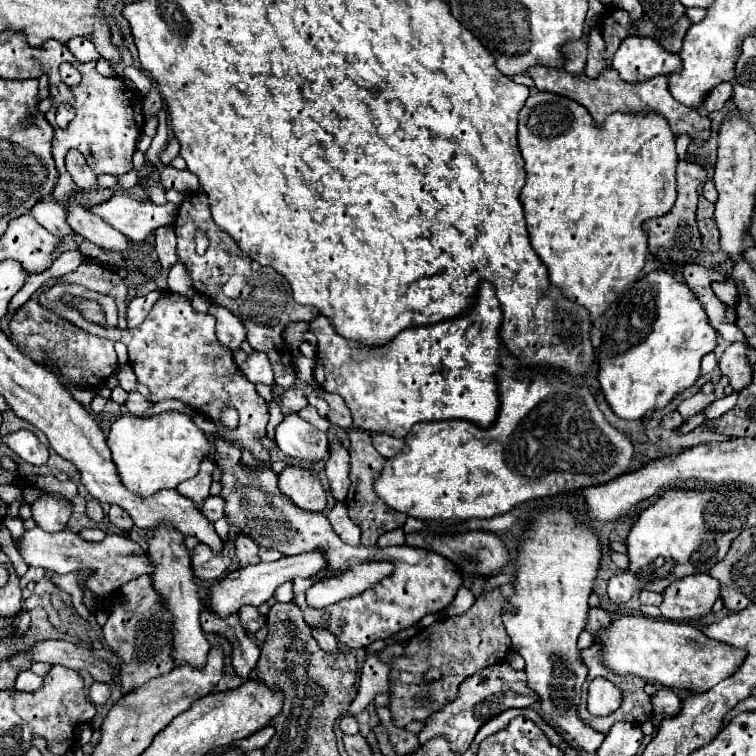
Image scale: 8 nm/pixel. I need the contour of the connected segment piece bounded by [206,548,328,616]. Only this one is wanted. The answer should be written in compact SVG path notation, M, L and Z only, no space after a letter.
M316 548L316 550L310 550L310 552L302 552L302 554L296 554L296 556L282 556L280 560L276 562L268 562L268 564L254 564L254 566L244 566L240 570L234 570L230 572L224 580L216 582L210 590L210 596L206 600L206 604L210 604L210 608L220 614L220 616L228 616L232 612L238 612L242 606L246 604L252 604L252 606L260 606L264 604L272 594L274 590L288 582L288 580L294 580L298 576L302 578L312 578L316 576L318 572L326 570L328 568L328 560L326 560L326 554Z

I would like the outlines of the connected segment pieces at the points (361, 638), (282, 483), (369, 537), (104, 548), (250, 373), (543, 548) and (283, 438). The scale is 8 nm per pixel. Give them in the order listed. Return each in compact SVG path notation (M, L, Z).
M408 544L388 546L382 548L382 560L390 560L394 564L394 572L390 576L370 586L366 592L342 600L340 604L334 604L324 610L308 608L304 600L304 590L308 586L302 578L296 580L294 602L300 606L304 620L310 624L310 628L322 628L332 632L338 638L338 642L342 642L348 648L364 648L378 638L386 640L398 630L420 622L426 614L436 614L444 610L454 600L456 590L462 584L462 578L456 572L454 564L450 564L444 556L438 556L436 552L424 548L412 548Z
M286 468L278 474L278 488L302 510L322 512L326 508L326 490L310 470Z
M358 430L350 432L348 450L350 450L350 480L352 480L352 486L350 486L350 492L346 498L348 514L362 528L362 544L374 546L378 536L404 526L406 516L402 516L400 512L394 512L392 508L386 508L386 504L382 504L382 500L378 500L378 494L374 492L374 480L378 480L378 476L386 464L386 458L376 452L376 448L372 444L372 434L358 432Z
M32 528L22 534L18 546L28 566L40 566L58 574L66 574L74 570L84 572L84 578L82 578L84 588L92 590L98 596L110 596L124 582L134 580L142 574L154 572L154 564L148 558L148 552L144 552L138 542L126 536L118 536L118 534L106 534L102 542L86 542L70 528L56 532L56 534L48 534L40 528Z
M252 352L248 360L240 366L242 374L252 382L252 384L266 384L274 386L274 372L268 362L268 356L262 352Z
M552 510L540 514L530 530L526 532L526 538L522 540L522 548L516 562L516 594L508 600L504 608L504 626L512 638L512 648L522 654L526 660L526 676L528 686L534 690L540 698L542 714L546 714L580 750L594 754L604 734L594 732L590 726L586 726L578 718L578 706L580 706L580 690L586 680L586 666L580 658L580 652L576 648L578 634L586 626L588 616L588 596L592 592L592 580L596 578L600 562L600 542L594 532L590 532L588 524L578 524L566 510Z
M298 414L286 416L276 428L276 446L290 458L308 462L328 460L328 438L324 432L302 420Z

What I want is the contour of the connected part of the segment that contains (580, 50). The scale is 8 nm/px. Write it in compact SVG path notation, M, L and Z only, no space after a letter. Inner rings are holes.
M572 40L564 46L564 54L568 54L568 62L564 64L566 72L584 72L586 68L586 52L588 44L584 40Z

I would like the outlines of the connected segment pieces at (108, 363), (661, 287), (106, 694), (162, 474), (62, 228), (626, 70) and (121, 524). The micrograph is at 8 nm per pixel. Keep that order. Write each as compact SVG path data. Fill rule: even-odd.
M46 284L38 292L34 292L32 298L16 312L14 320L10 322L10 340L16 344L18 350L26 352L32 360L36 360L40 364L46 364L44 358L48 356L66 380L70 380L78 386L86 386L86 388L102 388L102 384L118 370L114 342L92 336L92 334L84 332L82 328L70 324L68 320L60 318L52 310L46 310L38 302L38 298L48 288L50 288L50 284Z
M650 272L624 292L614 316L608 322L608 330L604 332L598 352L600 390L616 416L624 420L640 420L650 412L666 408L686 388L694 386L700 376L702 356L712 352L714 348L716 330L708 324L704 308L700 306L694 292L686 284L676 282L666 272Z
M95 682L90 687L90 700L95 705L103 705L107 702L110 697L110 687L105 683ZM98 698L102 698L102 700L98 700Z
M176 410L154 416L120 416L112 424L106 442L112 450L122 482L140 496L150 496L164 488L176 488L198 472L202 458L212 450L212 440L188 414Z
M54 200L38 202L32 208L32 216L42 224L48 232L54 232L60 240L76 240L74 230L66 224L66 208Z
M628 36L622 40L620 48L612 58L612 68L620 74L622 80L646 82L660 74L668 76L682 70L682 60L674 52L666 52L654 38Z
M110 506L108 518L110 518L110 524L114 524L120 530L132 530L132 526L134 526L134 522L130 520L130 514L118 506Z

